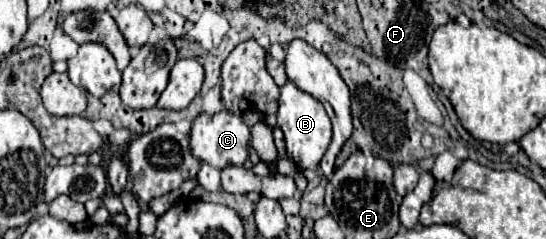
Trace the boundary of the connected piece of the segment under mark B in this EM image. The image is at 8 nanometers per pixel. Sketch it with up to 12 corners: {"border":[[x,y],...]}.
{"border":[[292,82],[278,126],[298,168],[316,170],[332,140],[324,106]]}

